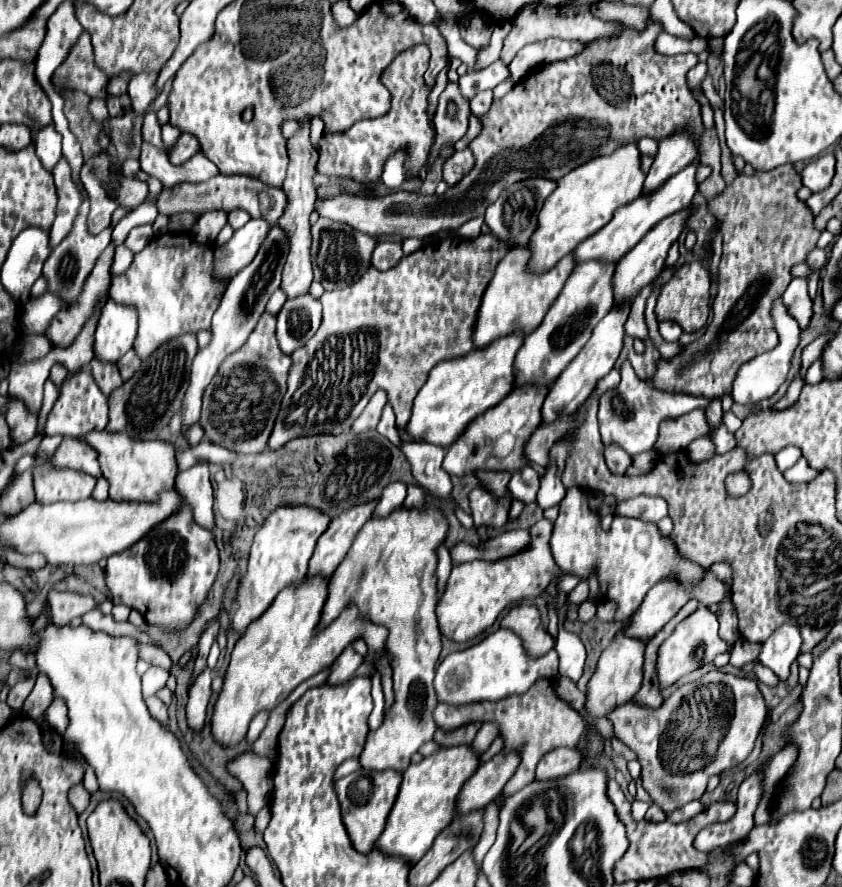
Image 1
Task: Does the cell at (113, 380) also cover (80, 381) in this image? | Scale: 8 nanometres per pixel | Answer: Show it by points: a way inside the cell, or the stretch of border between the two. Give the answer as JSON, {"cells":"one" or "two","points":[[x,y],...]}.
{"cells":"two","points":[[89,367],[89,369],[92,371],[96,384],[98,384],[98,388],[100,388],[100,390],[106,396],[109,397]]}

